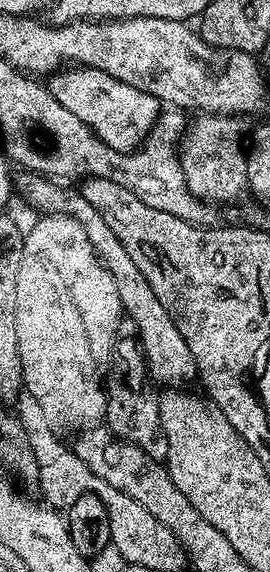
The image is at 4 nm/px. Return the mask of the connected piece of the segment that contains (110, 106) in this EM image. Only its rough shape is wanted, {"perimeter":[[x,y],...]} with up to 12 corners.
{"perimeter":[[102,70],[51,73],[51,96],[103,144],[137,151],[154,94]]}

